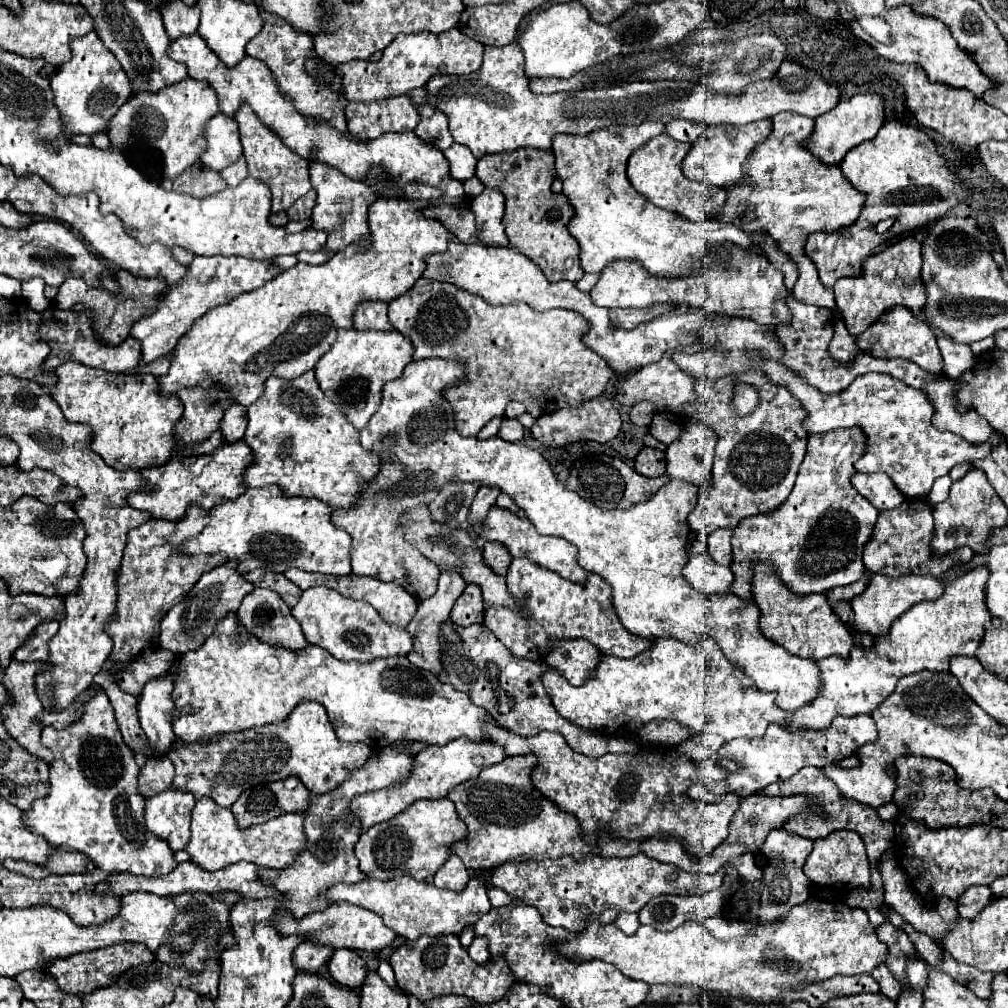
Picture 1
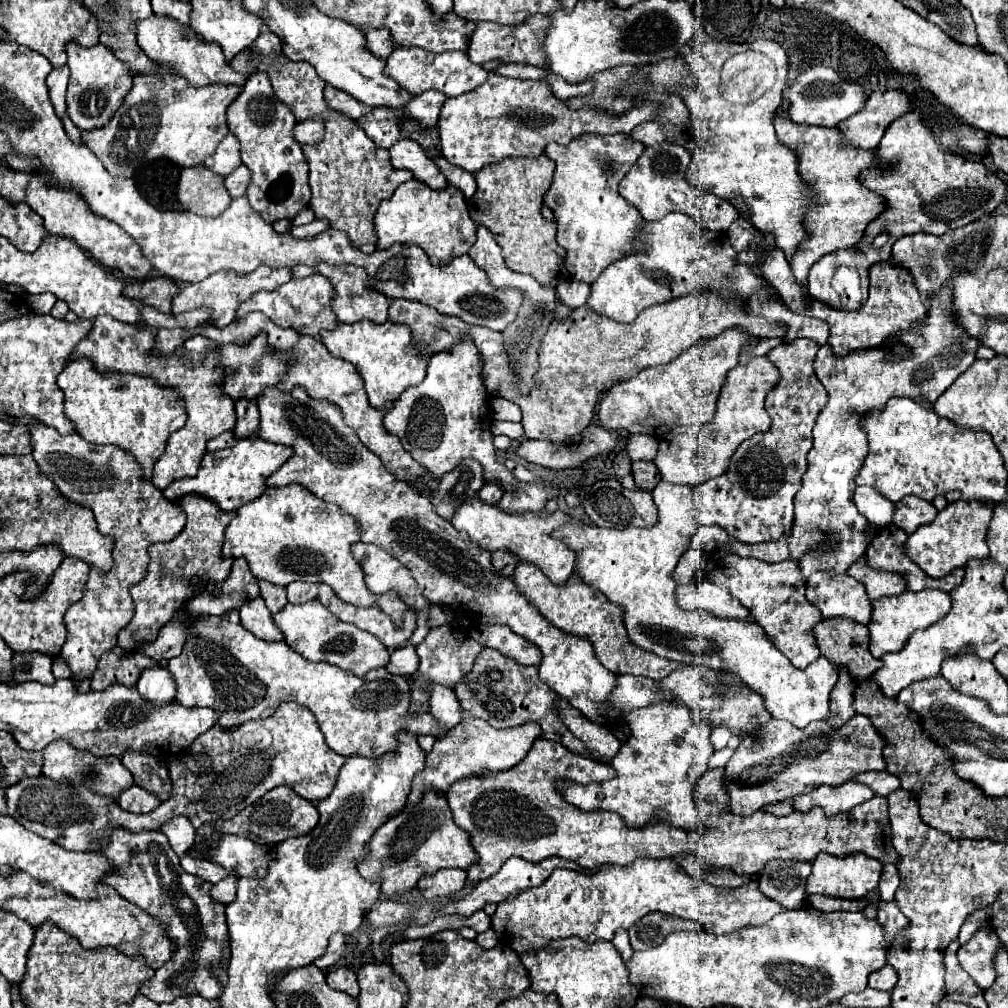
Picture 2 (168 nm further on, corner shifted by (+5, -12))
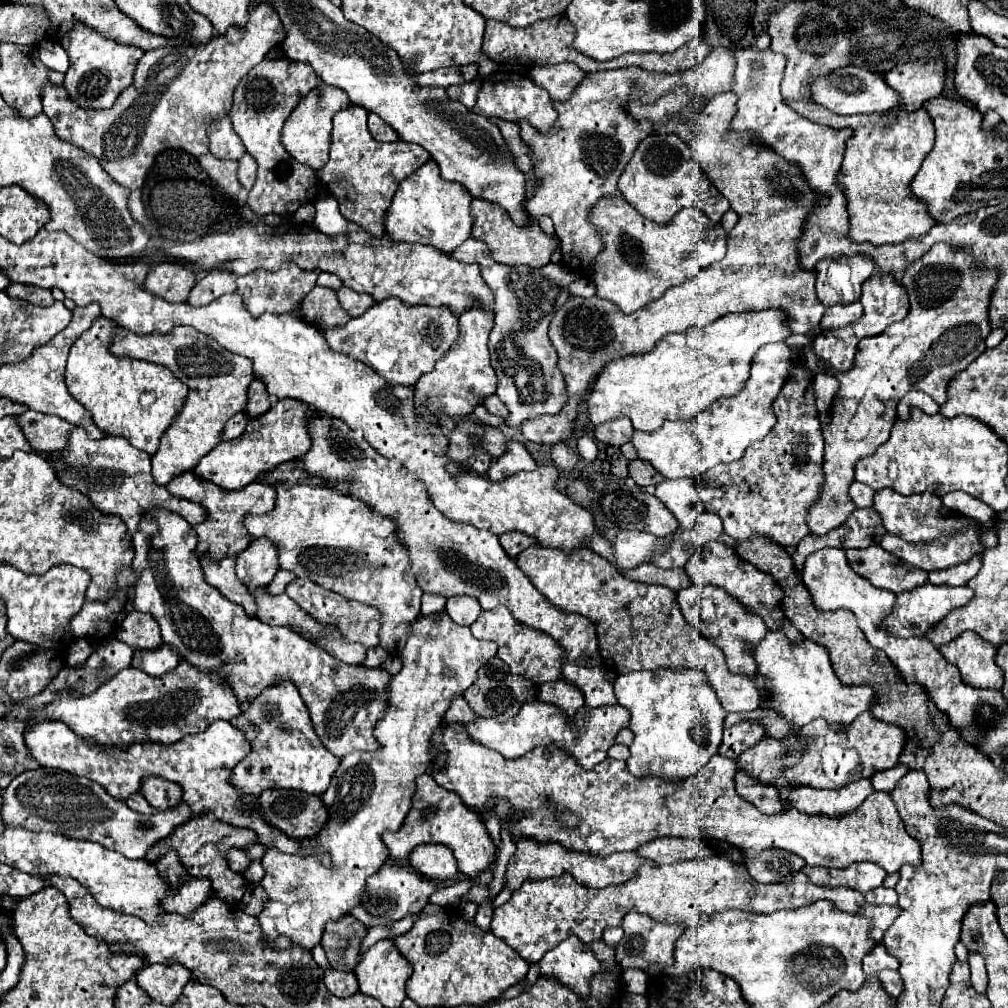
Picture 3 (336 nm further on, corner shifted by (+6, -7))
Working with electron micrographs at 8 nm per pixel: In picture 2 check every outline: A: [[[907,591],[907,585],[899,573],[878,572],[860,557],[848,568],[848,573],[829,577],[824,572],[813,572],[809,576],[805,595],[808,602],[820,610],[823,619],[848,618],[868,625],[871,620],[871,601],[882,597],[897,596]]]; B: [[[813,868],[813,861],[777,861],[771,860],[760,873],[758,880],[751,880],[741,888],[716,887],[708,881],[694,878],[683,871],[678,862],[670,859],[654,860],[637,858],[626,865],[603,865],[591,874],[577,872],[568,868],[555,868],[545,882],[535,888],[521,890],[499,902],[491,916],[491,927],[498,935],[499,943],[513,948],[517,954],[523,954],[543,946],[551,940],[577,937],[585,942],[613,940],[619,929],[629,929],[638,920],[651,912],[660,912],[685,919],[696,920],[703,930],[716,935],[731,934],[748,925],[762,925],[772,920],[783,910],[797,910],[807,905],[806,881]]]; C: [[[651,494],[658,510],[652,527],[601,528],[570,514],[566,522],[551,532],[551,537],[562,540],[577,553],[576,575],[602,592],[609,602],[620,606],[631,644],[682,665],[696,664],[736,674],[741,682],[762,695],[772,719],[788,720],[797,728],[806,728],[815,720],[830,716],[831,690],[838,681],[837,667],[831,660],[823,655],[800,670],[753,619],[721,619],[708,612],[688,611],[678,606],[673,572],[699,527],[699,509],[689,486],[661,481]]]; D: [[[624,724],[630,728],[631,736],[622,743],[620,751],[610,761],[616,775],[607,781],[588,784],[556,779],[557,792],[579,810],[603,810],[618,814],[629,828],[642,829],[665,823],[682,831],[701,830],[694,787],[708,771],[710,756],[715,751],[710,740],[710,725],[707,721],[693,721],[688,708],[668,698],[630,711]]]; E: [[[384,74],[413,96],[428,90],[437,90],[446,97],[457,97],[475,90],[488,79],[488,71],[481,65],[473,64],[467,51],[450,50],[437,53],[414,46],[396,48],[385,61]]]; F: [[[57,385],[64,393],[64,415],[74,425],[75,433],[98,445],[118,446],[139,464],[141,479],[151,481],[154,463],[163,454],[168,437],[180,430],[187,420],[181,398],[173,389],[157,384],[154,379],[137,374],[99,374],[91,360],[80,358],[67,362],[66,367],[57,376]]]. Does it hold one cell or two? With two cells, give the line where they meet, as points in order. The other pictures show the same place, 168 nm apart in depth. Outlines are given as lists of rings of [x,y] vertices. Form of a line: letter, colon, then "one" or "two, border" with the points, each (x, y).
A: two, border (846, 573), (863, 586), (864, 591), (871, 600)
B: two, border (757, 880), (758, 888), (768, 898), (775, 900), (783, 909)
C: one
D: one
E: one
F: one

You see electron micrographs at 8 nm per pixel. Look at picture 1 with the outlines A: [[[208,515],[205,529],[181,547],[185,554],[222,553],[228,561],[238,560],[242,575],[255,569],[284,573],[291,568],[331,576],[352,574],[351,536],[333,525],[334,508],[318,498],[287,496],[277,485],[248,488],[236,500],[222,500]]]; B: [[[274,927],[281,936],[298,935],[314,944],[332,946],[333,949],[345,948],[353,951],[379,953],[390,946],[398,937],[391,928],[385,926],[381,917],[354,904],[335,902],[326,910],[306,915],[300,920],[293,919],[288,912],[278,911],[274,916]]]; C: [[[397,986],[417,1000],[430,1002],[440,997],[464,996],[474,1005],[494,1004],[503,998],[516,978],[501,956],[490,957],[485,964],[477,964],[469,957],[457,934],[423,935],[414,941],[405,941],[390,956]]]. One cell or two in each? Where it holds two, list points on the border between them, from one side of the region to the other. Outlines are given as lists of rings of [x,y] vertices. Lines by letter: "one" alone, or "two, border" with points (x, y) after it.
A: one
B: one
C: one

